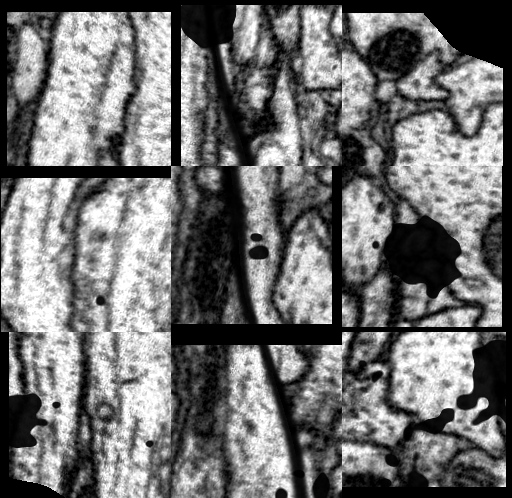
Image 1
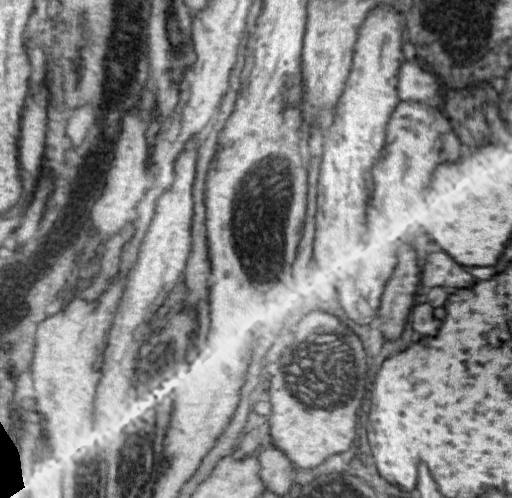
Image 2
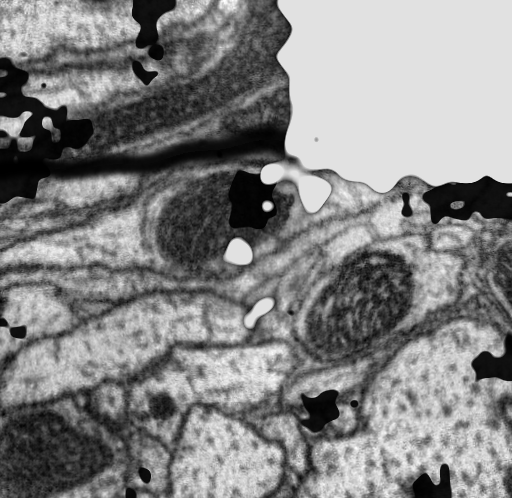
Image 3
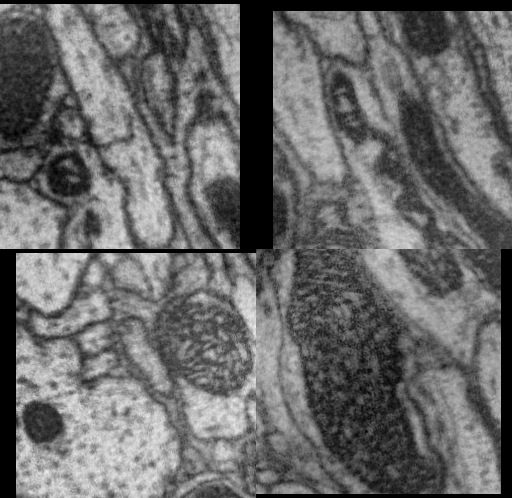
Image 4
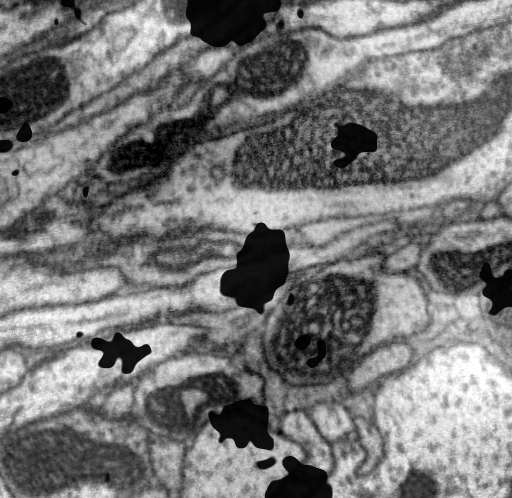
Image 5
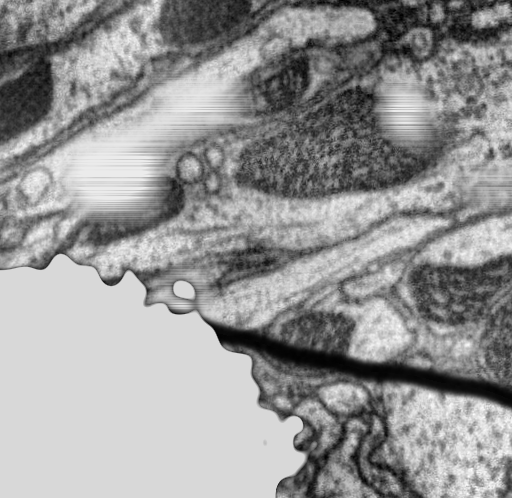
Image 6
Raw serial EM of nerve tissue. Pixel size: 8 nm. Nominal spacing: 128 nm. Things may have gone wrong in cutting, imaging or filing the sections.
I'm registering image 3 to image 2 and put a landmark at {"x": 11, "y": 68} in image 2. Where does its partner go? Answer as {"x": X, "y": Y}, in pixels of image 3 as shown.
{"x": 63, "y": 30}

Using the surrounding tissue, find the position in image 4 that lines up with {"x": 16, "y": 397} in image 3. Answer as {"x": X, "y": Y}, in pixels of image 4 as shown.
{"x": 60, "y": 38}

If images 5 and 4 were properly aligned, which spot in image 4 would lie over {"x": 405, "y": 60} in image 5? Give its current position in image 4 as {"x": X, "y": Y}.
{"x": 447, "y": 379}

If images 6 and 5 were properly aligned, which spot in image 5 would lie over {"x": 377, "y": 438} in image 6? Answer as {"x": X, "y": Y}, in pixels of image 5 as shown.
{"x": 374, "y": 460}

